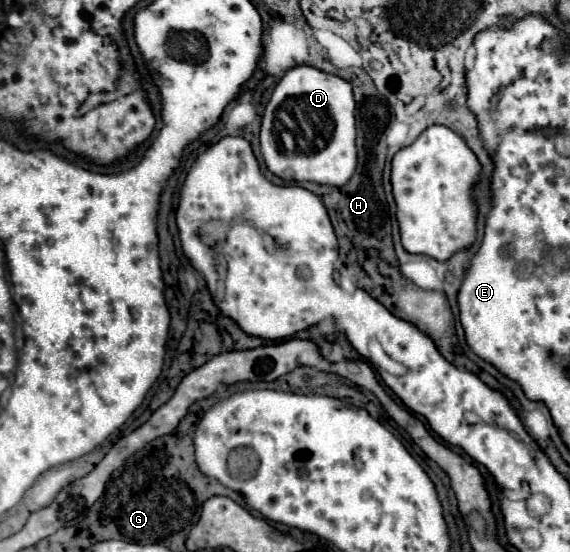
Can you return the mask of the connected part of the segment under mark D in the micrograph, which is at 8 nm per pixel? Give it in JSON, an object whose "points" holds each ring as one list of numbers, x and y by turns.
{"points":[[299,65,289,69,277,83,261,123,261,155,267,169,285,181,311,181,319,185,343,187,357,165,355,149,355,99,351,85,341,77,329,75,315,67]]}

